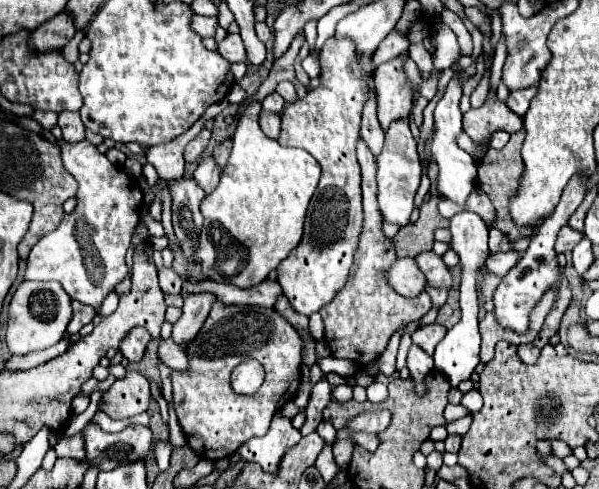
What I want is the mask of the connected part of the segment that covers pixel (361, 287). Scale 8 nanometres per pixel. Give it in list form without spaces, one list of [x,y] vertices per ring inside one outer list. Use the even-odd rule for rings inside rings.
[[[357,141],[357,159],[361,165],[361,189],[363,189],[363,231],[359,237],[359,247],[355,251],[355,261],[349,271],[347,283],[337,293],[337,297],[325,305],[319,313],[323,315],[325,323],[325,339],[331,347],[333,357],[339,359],[351,359],[357,365],[367,365],[375,361],[387,347],[389,337],[403,325],[421,319],[432,303],[429,295],[424,291],[422,297],[407,299],[397,295],[387,283],[385,283],[385,271],[389,265],[397,259],[395,249],[391,241],[383,235],[381,225],[383,217],[377,207],[377,183],[375,183],[375,157],[369,153],[369,147],[365,141]]]

